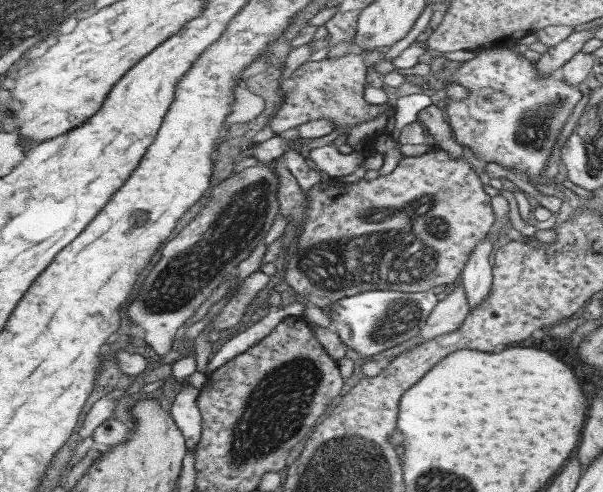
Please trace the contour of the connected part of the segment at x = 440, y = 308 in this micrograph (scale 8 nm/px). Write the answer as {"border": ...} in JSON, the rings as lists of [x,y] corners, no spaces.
{"border":[[[456,286],[452,292],[446,295],[443,300],[437,301],[434,308],[425,320],[425,325],[419,330],[418,336],[423,339],[423,342],[436,338],[437,336],[452,332],[458,328],[458,325],[464,320],[464,317],[469,313],[469,304],[462,286]]]}

